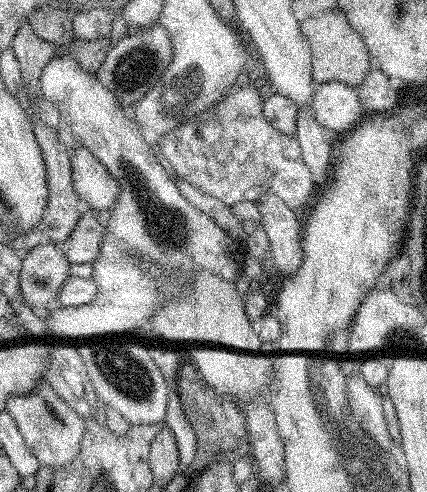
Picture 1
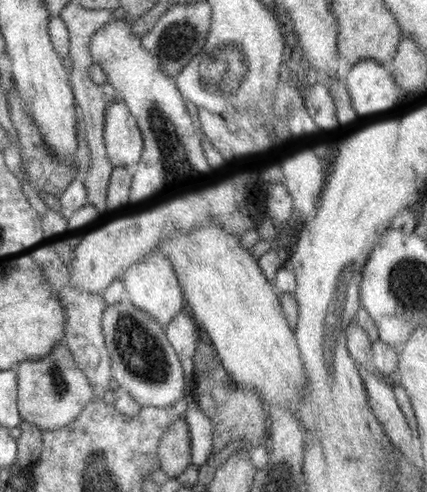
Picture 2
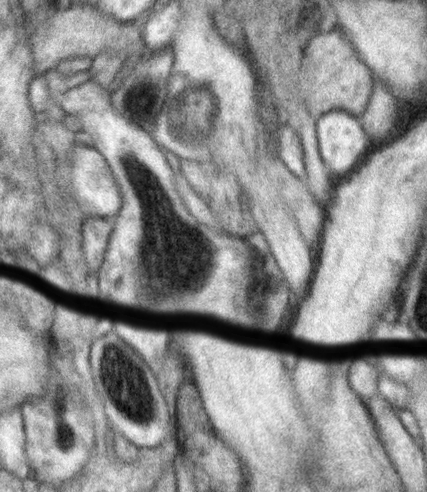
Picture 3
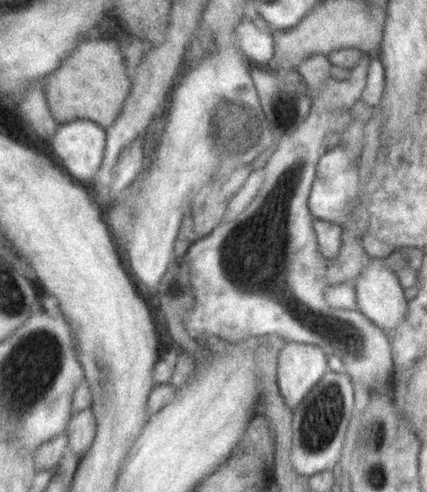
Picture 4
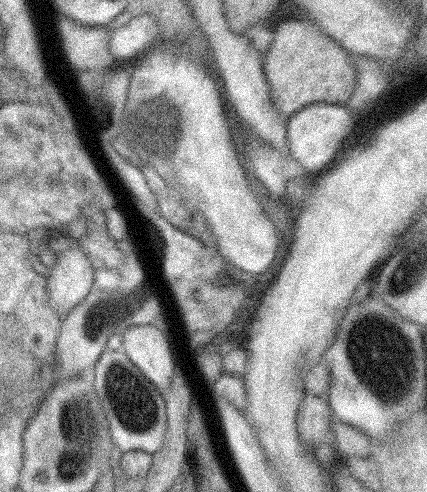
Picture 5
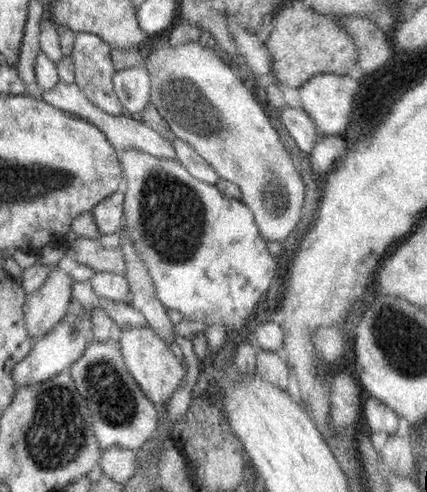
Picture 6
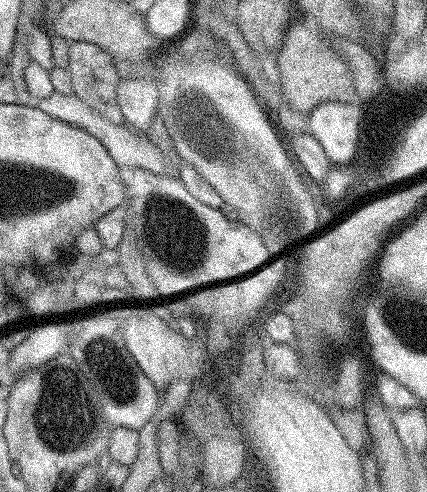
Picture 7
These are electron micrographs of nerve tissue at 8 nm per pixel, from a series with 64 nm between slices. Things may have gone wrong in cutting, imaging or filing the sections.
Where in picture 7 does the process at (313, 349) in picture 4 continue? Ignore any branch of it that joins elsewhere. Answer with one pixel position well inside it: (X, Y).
(165, 356)

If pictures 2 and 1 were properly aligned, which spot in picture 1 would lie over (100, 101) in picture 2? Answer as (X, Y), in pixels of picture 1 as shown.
(62, 144)

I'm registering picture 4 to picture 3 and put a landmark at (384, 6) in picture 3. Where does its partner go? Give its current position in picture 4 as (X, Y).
(24, 18)

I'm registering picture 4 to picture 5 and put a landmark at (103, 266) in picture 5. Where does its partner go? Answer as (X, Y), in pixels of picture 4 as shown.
(344, 285)

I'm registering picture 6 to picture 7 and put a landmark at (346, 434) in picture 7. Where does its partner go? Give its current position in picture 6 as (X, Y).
(336, 455)

